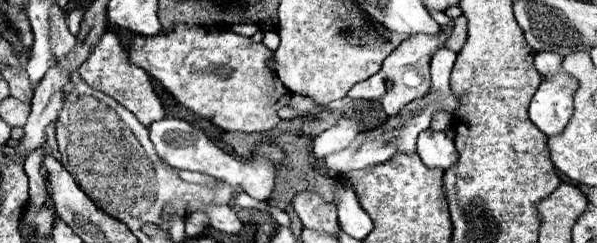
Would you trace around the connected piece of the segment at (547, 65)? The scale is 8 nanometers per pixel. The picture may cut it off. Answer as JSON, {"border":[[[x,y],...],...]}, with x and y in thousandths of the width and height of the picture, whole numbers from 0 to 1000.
{"border":[[[898,218],[898,284],[915,317],[911,342],[905,342],[891,424],[888,424],[888,498],[908,539],[915,547],[918,564],[928,564],[928,556],[938,556],[941,531],[951,514],[955,481],[958,481],[958,391],[961,374],[968,366],[965,358],[965,325],[948,309],[945,292],[938,292],[938,226],[918,226],[918,218]]]}

